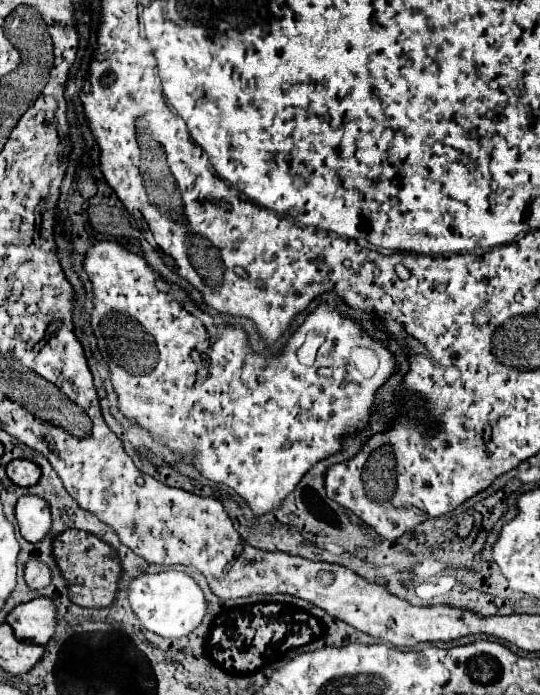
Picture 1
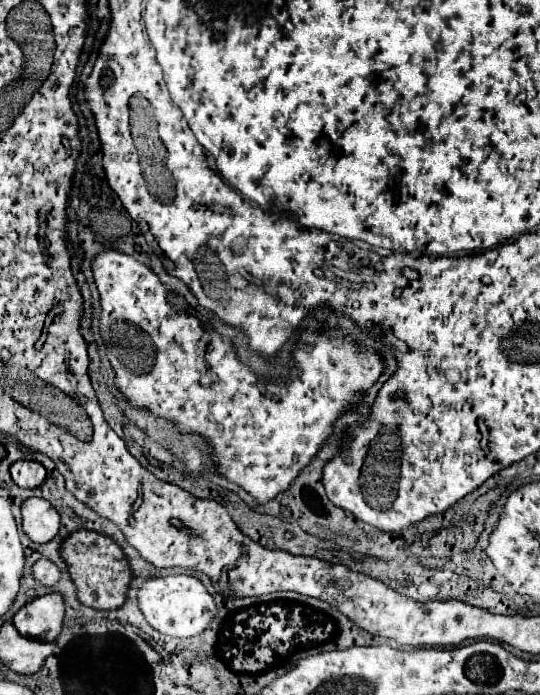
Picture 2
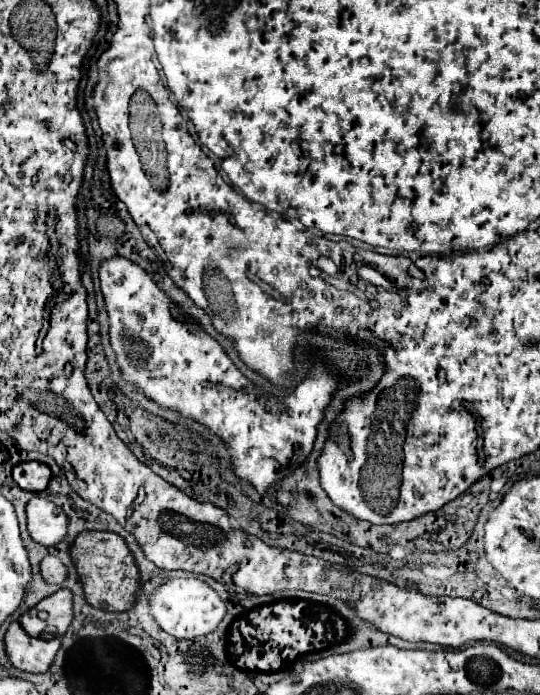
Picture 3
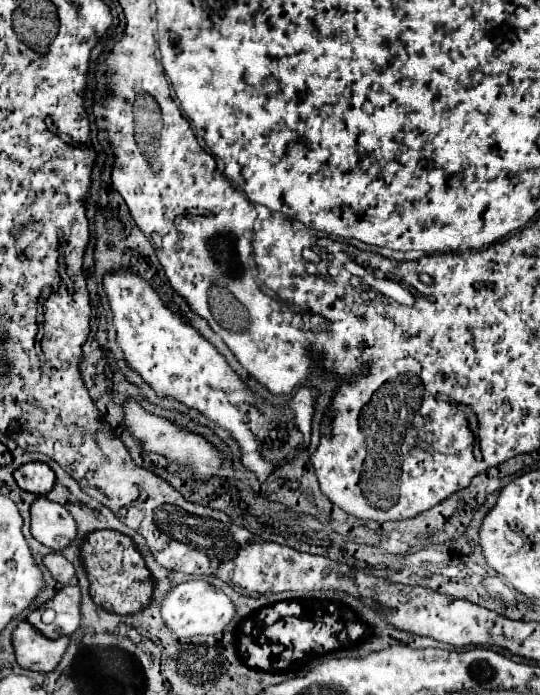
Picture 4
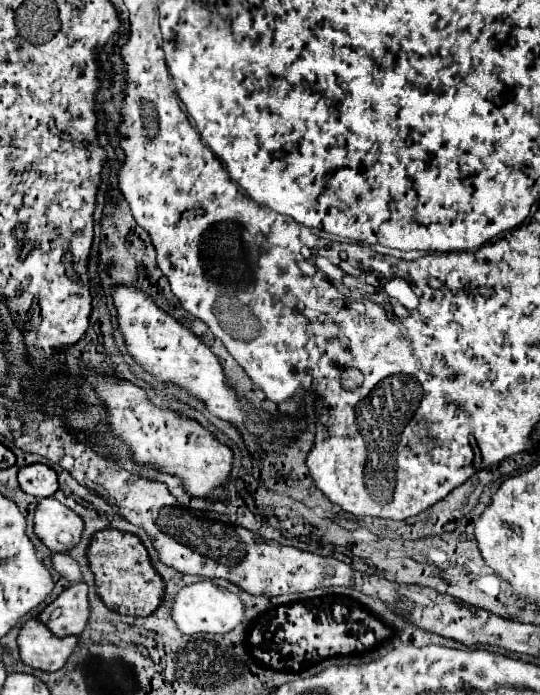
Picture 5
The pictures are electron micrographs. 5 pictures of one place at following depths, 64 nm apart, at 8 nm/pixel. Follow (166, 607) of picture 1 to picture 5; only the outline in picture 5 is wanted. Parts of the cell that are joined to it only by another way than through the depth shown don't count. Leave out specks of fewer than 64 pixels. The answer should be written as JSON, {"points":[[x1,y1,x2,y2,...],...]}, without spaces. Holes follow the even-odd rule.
{"points":[[210,580,204,582,196,582,190,586,184,586,174,600,174,608,172,608,172,618,178,624,180,632,184,634,198,634,198,632,212,632,212,634,224,634,234,630,242,620,244,620,244,602,240,600,238,594,220,588,216,584,212,584]]}

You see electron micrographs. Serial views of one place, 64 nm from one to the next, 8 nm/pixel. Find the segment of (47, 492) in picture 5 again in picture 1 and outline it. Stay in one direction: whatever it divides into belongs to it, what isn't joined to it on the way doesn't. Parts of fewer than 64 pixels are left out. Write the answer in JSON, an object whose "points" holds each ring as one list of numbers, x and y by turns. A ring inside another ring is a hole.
{"points":[[12,460,10,466,6,466,6,472,18,486,36,486,42,476,42,468,30,460]]}

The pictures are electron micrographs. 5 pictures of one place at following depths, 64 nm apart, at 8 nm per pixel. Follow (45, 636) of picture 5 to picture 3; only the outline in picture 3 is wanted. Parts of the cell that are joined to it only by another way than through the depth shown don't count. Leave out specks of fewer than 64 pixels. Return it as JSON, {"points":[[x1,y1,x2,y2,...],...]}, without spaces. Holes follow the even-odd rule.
{"points":[[12,622,8,632,6,632,6,652,10,662,18,670,26,672,46,672,58,650,62,648,62,640,40,640,30,636,18,622]]}

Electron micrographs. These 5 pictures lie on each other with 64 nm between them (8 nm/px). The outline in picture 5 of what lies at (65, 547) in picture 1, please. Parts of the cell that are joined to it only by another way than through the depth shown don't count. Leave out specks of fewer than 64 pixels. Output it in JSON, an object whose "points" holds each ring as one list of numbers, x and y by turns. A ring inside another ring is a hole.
{"points":[[100,530,88,548,88,560,96,576,98,594,110,610,130,616,150,616,164,600,164,580,152,566,142,540,136,534,120,530]]}

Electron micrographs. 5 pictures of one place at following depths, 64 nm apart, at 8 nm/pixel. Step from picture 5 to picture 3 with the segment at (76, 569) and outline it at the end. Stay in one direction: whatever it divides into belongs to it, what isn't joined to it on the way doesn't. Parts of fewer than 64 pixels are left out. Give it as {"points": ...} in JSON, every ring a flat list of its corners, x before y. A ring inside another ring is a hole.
{"points":[[48,554,42,562,40,562,40,570,42,576,50,582,50,584,62,584,68,578,68,568,62,564,60,558]]}

